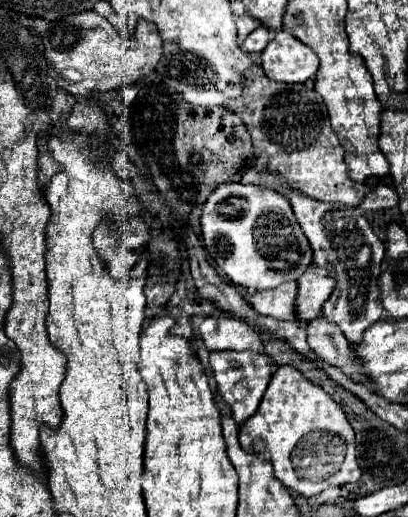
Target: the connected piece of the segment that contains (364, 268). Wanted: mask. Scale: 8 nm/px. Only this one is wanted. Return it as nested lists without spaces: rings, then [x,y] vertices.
[[[288,191],[286,197],[314,251],[312,263],[326,267],[336,279],[336,287],[322,307],[324,317],[334,321],[352,345],[360,343],[362,333],[382,317],[380,303],[376,303],[376,279],[380,275],[384,243],[374,235],[368,219],[356,207],[348,209],[338,203],[322,203],[298,191]]]

